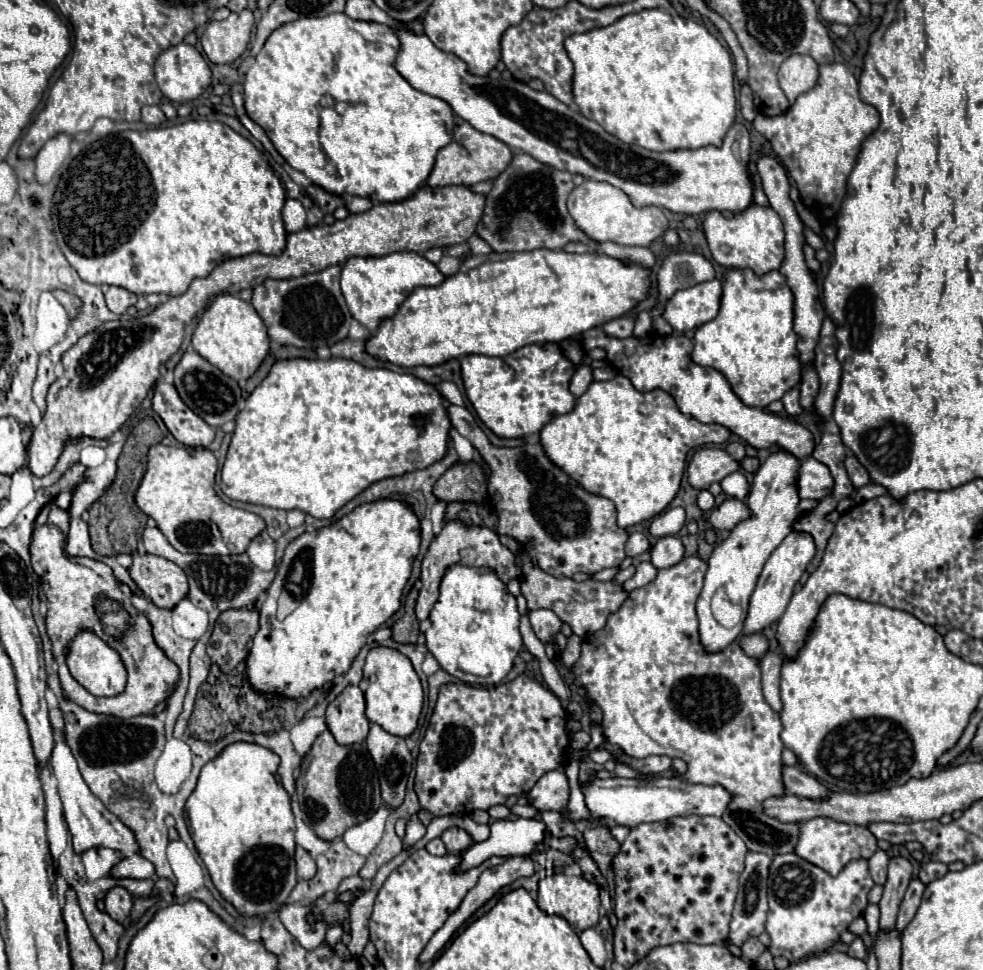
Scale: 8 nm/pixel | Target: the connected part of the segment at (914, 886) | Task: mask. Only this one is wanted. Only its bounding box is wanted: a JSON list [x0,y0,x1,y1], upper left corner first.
[896,878,924,932]

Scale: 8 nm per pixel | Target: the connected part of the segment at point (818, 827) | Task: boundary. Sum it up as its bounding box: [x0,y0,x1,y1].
[794,820,876,876]

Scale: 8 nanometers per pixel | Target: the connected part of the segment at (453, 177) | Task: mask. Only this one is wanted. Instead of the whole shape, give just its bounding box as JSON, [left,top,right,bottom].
[426,122,512,186]

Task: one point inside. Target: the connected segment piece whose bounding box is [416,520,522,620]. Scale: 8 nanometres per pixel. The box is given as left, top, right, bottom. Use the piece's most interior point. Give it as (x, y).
(443, 552)

